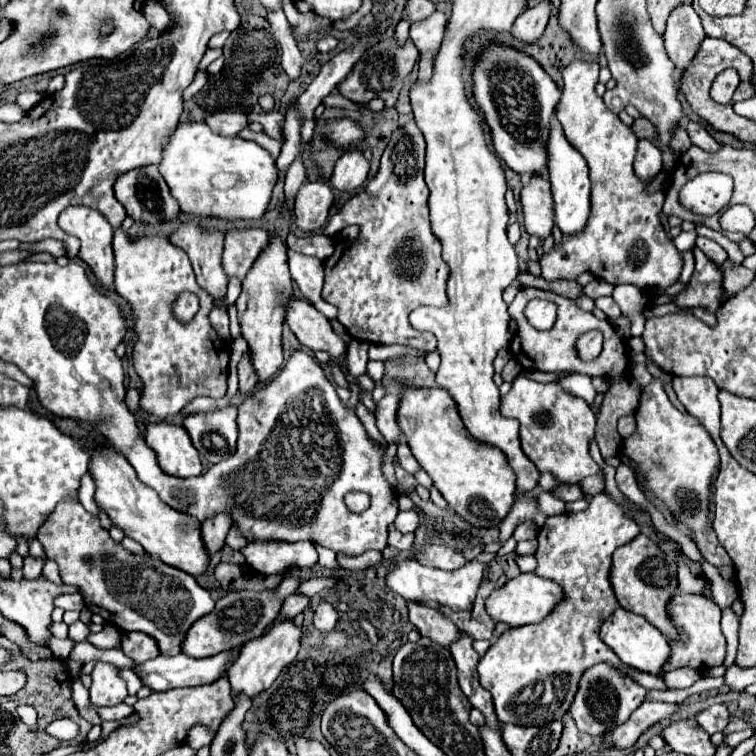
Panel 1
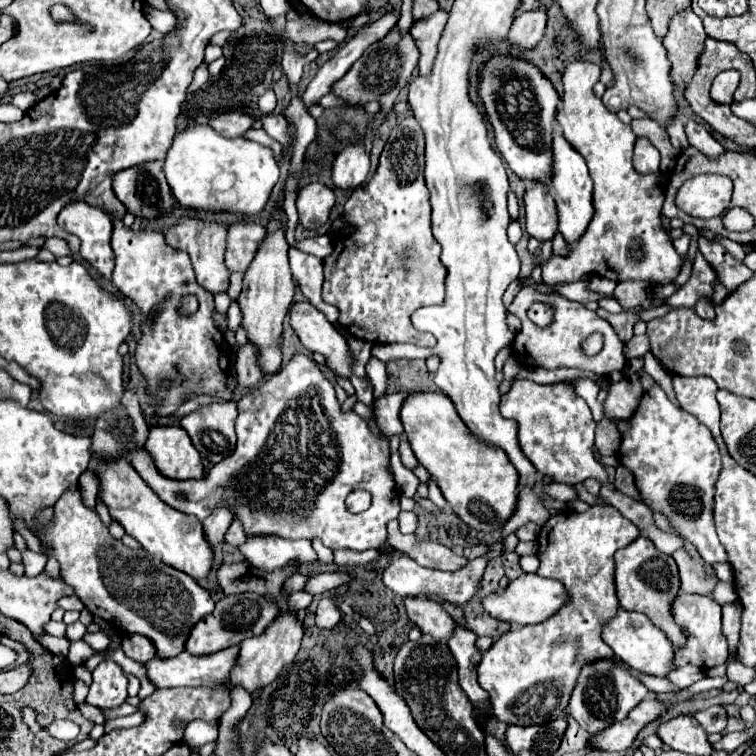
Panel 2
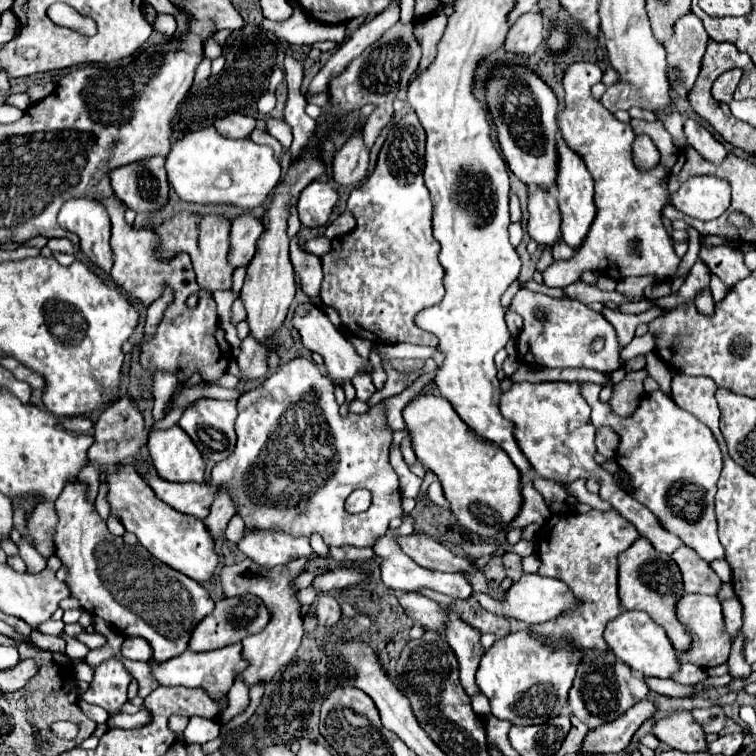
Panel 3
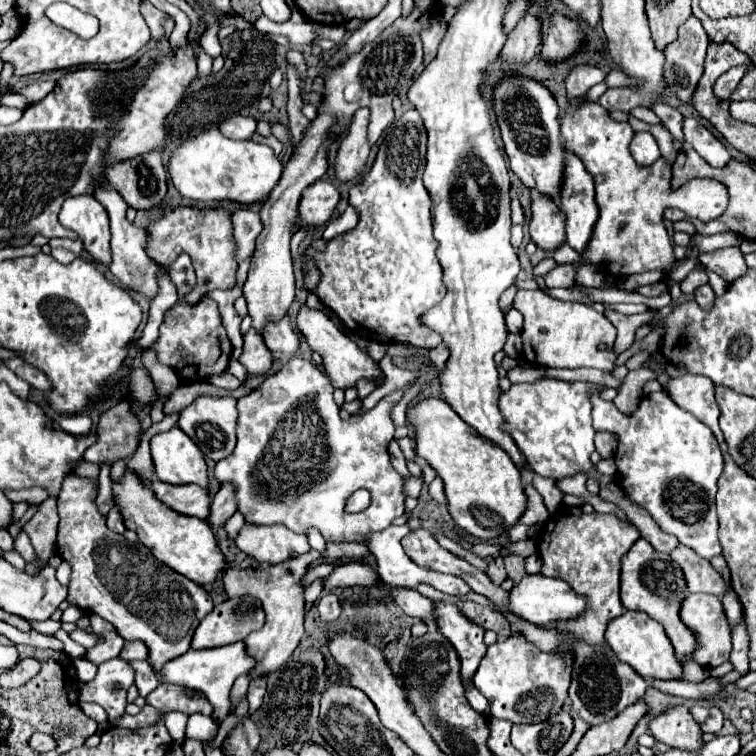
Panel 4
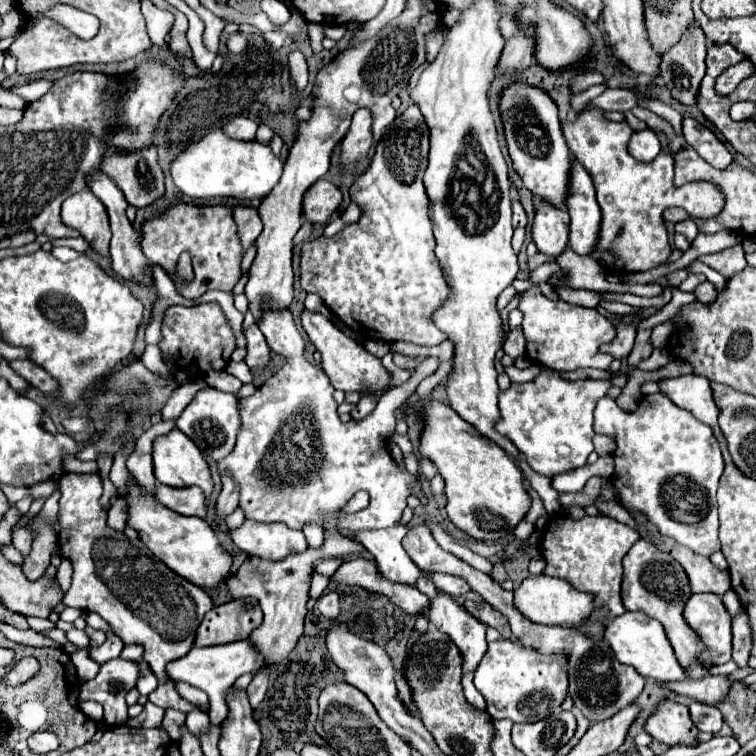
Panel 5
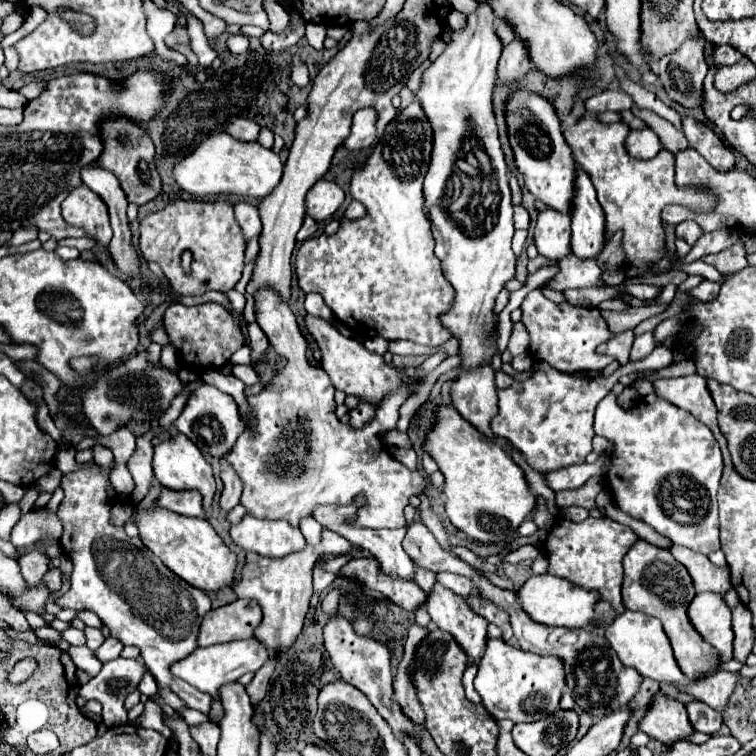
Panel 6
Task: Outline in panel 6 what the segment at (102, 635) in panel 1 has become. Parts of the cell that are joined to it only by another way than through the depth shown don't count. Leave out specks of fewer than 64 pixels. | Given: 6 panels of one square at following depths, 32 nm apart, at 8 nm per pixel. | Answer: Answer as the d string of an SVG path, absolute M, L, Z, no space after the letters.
M72 626L66 628L66 630L62 630L60 634L62 634L62 640L66 640L66 642L70 642L70 644L78 644L78 646L86 644L84 632L82 632L82 630L76 630L76 628L72 628Z

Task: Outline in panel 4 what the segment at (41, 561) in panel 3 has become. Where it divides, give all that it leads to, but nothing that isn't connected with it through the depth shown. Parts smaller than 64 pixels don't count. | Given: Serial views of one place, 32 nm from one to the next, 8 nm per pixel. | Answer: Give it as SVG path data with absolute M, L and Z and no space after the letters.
M20 530L20 534L14 538L14 548L22 554L24 560L34 560L34 548L30 544L30 536L24 530Z

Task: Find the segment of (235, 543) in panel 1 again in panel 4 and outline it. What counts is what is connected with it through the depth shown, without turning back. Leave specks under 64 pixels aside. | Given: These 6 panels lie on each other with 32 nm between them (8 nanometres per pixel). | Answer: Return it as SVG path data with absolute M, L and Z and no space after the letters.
M236 511L234 515L227 520L224 529L228 537L234 540L234 538L236 538L238 532L242 529L244 524L245 524L244 516L242 515L241 512Z

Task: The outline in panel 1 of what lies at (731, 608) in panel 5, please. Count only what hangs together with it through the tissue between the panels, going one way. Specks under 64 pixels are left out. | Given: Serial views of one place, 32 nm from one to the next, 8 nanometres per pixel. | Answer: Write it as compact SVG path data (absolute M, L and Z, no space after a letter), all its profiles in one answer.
M731 607L722 611L721 630L727 642L726 658L723 662L726 669L735 662L737 655L739 623L740 619Z

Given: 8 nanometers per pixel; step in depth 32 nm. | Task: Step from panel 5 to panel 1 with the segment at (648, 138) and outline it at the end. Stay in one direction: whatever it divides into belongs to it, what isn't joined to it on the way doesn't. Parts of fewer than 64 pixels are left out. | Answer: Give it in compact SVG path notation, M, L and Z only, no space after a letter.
M646 138L638 140L638 150L634 158L634 172L642 178L654 178L662 170L660 150Z

